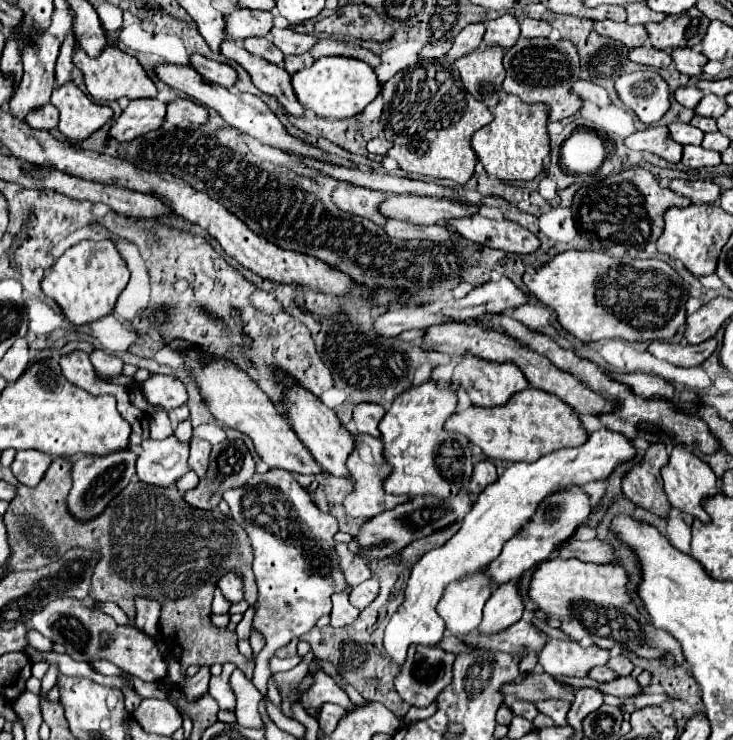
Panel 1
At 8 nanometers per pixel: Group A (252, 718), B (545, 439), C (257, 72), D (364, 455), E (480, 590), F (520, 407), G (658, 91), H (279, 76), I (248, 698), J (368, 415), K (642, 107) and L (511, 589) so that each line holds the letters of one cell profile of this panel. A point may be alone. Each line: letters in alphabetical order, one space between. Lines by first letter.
A I
B F
C H
D
E
G K
J
L

